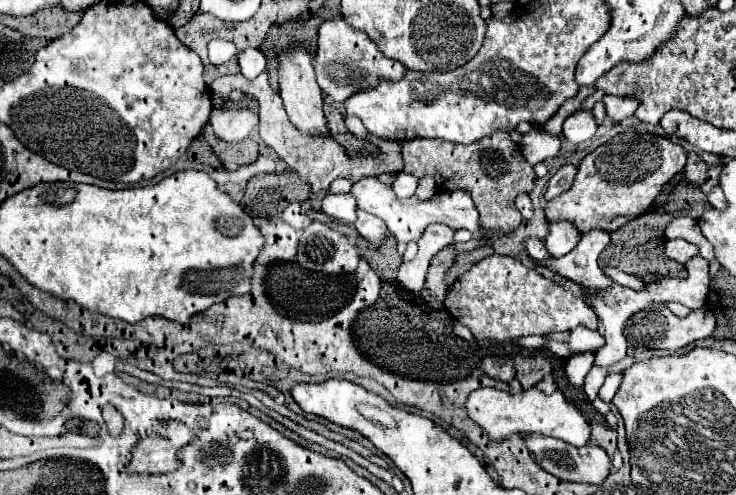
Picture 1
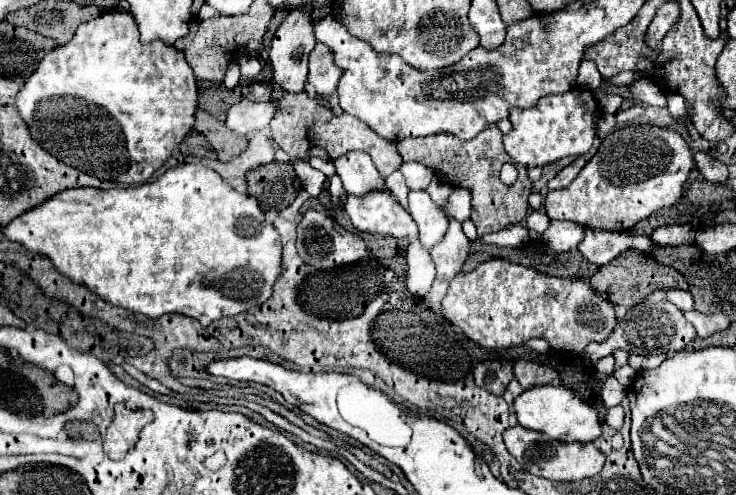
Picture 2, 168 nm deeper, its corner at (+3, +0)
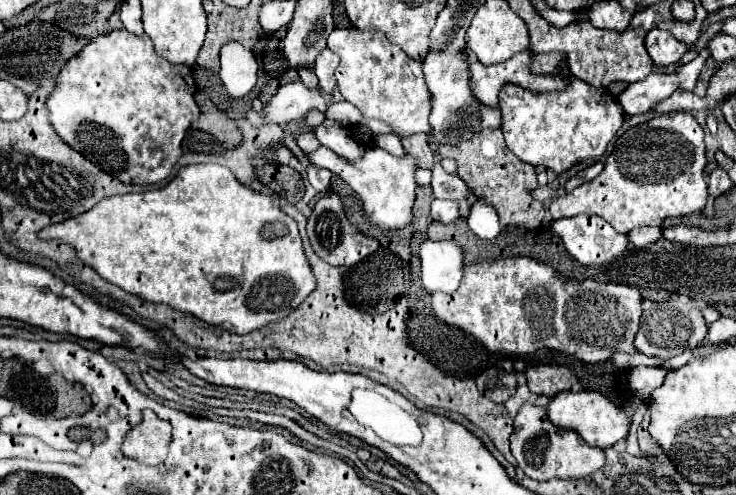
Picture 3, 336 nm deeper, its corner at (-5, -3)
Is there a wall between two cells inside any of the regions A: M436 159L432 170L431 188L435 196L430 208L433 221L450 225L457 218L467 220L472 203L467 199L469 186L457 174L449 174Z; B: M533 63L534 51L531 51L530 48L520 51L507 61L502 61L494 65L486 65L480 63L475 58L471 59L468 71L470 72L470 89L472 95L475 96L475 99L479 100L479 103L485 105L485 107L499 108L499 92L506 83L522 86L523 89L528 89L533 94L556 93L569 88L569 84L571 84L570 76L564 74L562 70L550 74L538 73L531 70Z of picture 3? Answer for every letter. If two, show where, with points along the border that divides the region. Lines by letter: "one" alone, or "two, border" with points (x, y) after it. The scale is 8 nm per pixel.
A: two, border (435, 199), (453, 200), (457, 205), (459, 217)
B: one

